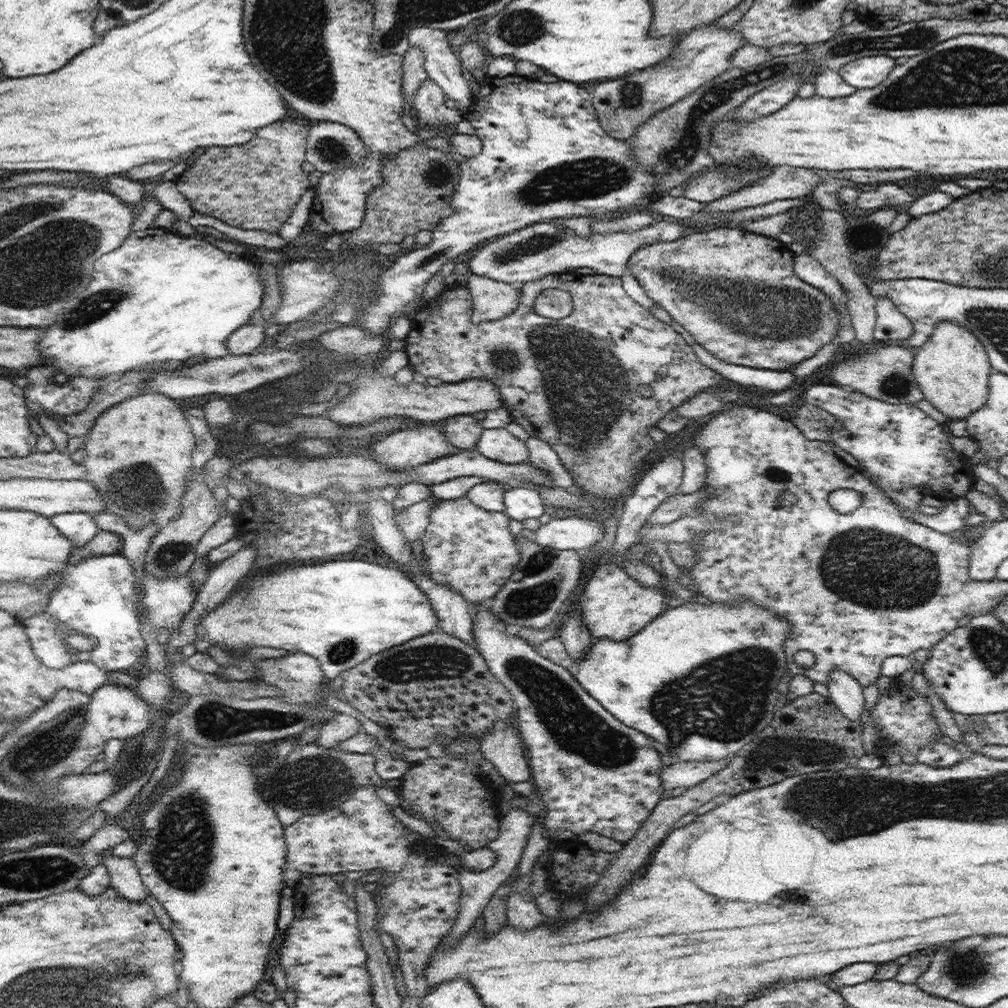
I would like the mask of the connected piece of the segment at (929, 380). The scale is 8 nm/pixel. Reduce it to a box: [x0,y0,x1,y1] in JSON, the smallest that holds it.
[913,322,993,419]

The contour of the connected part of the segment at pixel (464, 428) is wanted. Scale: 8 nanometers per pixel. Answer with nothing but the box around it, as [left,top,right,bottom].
[442,414,483,450]

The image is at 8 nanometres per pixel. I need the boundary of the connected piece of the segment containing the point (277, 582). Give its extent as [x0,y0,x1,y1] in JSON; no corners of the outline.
[195,560,437,679]

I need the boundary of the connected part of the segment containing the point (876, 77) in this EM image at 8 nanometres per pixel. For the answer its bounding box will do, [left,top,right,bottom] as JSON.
[840,56,896,89]

